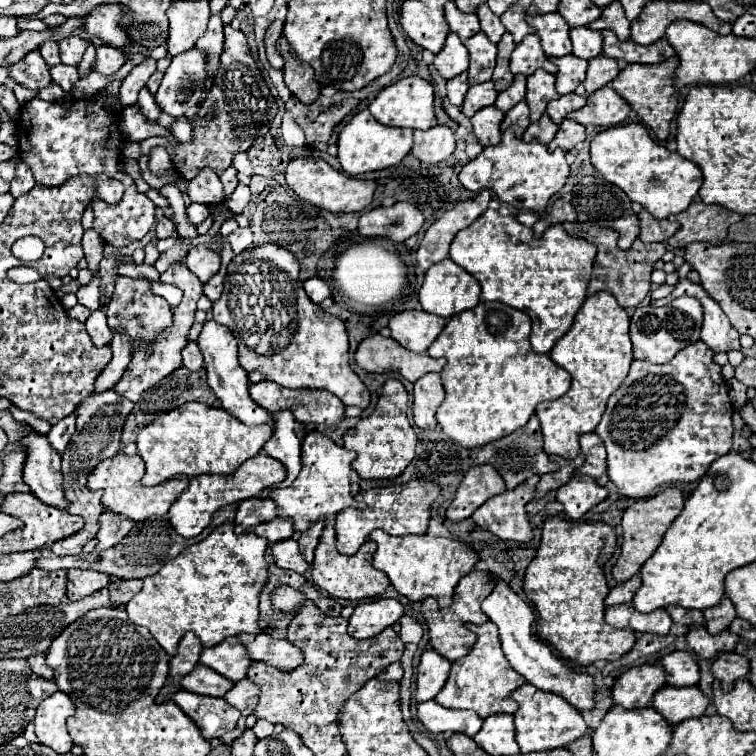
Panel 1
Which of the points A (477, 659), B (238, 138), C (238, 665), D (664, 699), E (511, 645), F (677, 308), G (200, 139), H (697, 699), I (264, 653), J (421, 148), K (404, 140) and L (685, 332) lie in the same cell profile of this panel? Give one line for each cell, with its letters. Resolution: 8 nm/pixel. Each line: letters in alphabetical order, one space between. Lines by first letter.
A
B G
C
D H
E
F L
I
J
K

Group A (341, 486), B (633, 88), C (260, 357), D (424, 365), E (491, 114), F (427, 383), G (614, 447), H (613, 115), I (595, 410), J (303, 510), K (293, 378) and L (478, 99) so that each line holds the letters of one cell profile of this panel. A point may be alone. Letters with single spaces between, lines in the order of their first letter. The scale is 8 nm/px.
A J
B
C K
D
E
F
G
H
I
L

